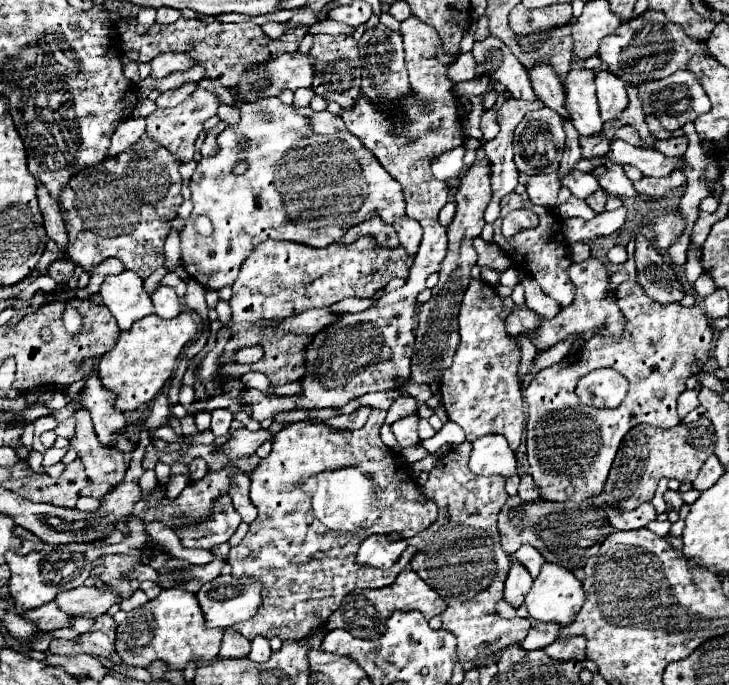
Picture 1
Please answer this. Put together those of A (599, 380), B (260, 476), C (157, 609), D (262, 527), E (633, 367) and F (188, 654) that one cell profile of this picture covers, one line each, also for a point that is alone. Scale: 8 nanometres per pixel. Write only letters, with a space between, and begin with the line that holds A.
A
B D
C F
E

